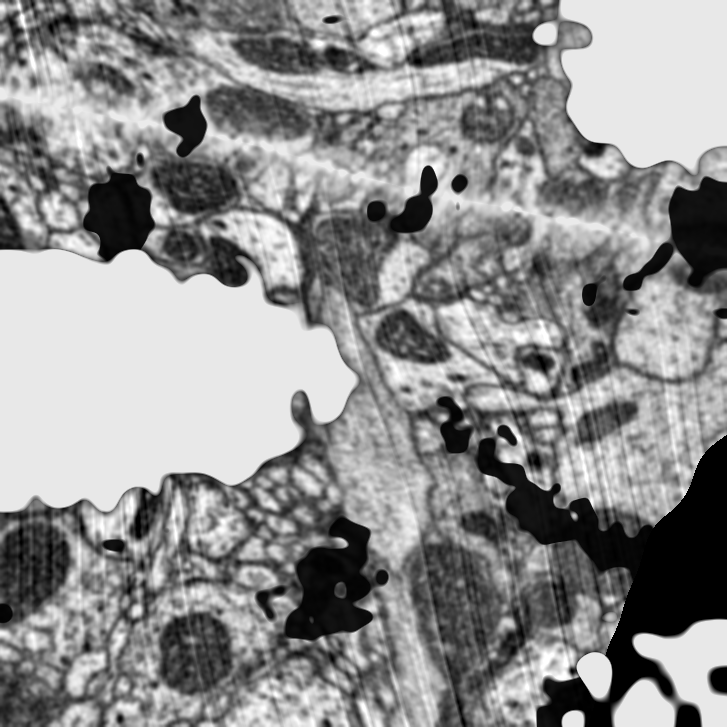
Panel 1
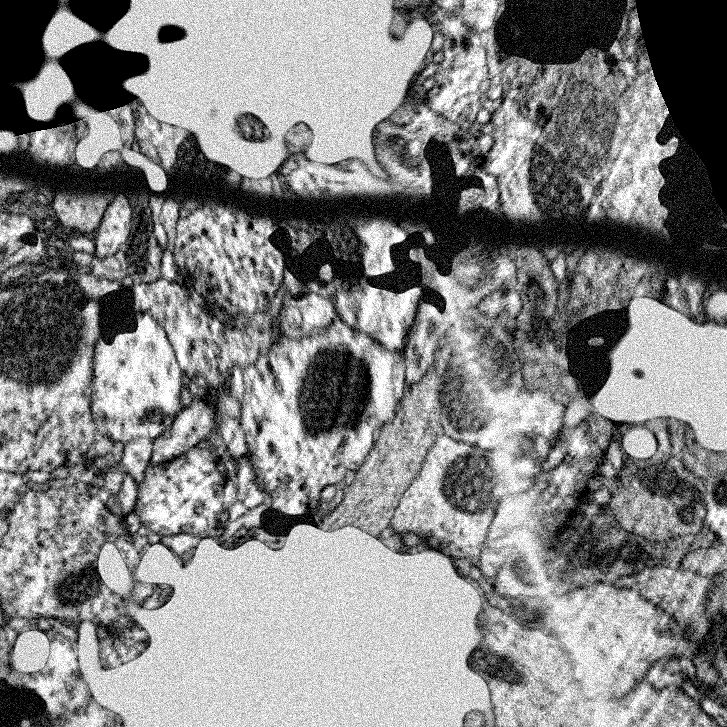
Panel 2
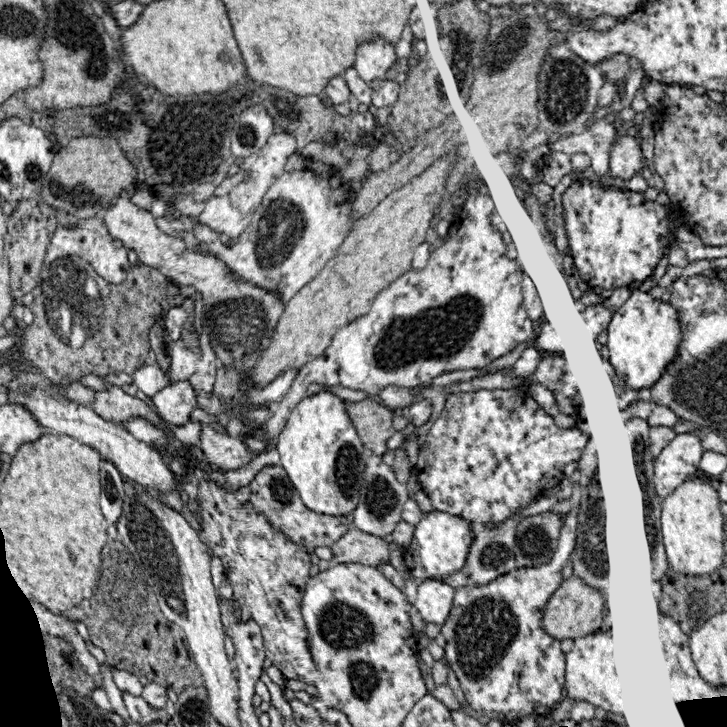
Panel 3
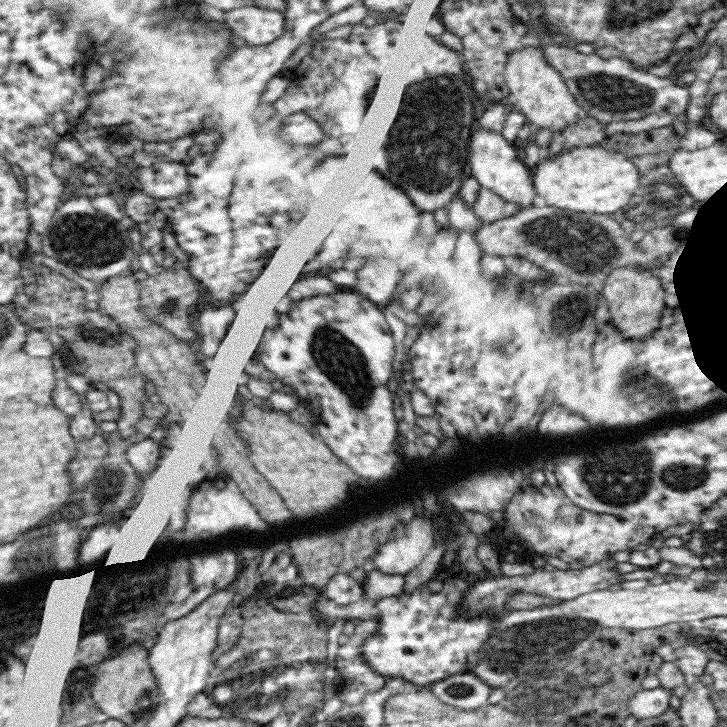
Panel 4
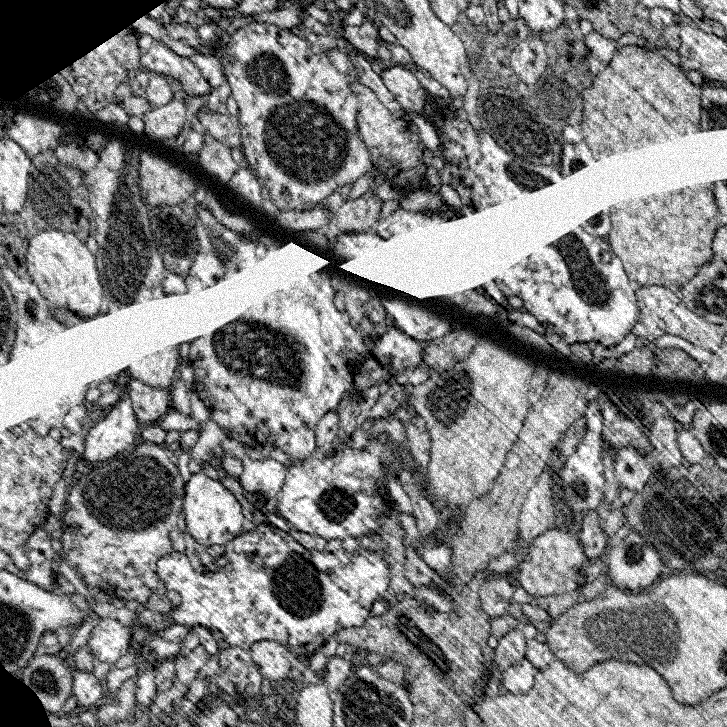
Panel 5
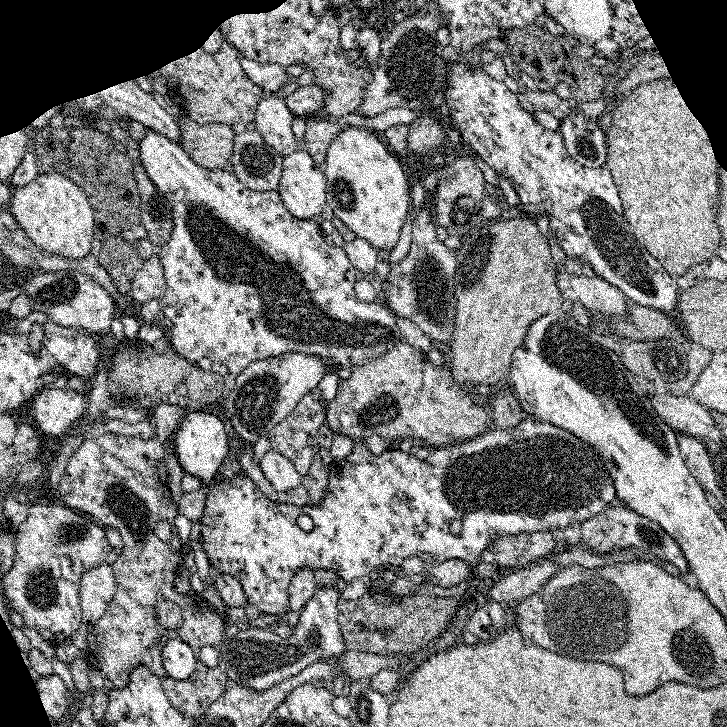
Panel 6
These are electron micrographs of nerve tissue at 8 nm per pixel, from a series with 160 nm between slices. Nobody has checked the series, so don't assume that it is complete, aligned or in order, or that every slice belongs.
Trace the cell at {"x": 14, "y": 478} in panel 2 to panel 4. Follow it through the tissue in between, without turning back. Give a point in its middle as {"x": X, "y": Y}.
{"x": 260, "y": 26}

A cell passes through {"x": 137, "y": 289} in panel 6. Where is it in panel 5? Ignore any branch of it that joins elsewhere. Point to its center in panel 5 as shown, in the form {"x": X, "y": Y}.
{"x": 149, "y": 404}

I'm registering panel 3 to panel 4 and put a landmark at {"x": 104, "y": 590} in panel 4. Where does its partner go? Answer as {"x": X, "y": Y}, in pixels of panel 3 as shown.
{"x": 164, "y": 131}

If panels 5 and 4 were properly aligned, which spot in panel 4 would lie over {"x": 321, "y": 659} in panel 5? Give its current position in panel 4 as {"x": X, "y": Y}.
{"x": 152, "y": 227}

